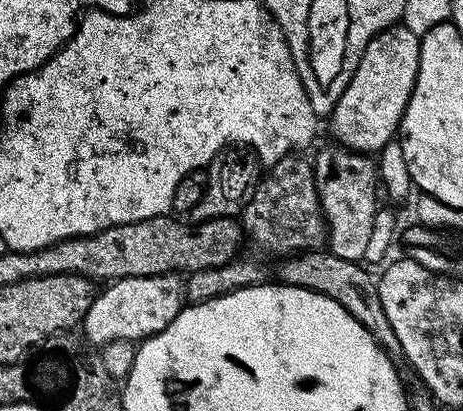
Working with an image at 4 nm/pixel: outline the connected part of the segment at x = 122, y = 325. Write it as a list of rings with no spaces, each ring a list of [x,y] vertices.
[[[166,272],[160,276],[146,276],[145,278],[112,280],[104,288],[107,289],[104,292],[102,289],[96,295],[95,301],[89,306],[89,310],[81,321],[82,335],[91,346],[117,342],[117,338],[142,342],[148,336],[156,336],[161,330],[165,330],[165,326],[169,326],[173,322],[173,318],[177,318],[177,314],[182,312],[185,307],[185,280],[182,275],[174,272]]]

